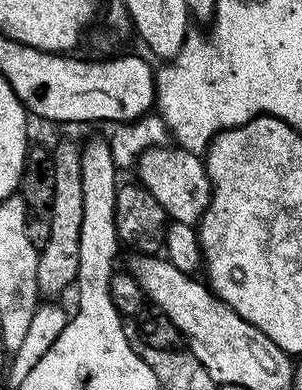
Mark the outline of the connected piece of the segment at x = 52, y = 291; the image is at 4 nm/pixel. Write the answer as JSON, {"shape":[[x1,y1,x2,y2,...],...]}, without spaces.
{"shape":[[70,141,53,148,55,167,54,203,51,205,50,238,40,250,38,283,43,296,56,297,64,287,75,282,80,254,80,231,82,225,81,148]]}

